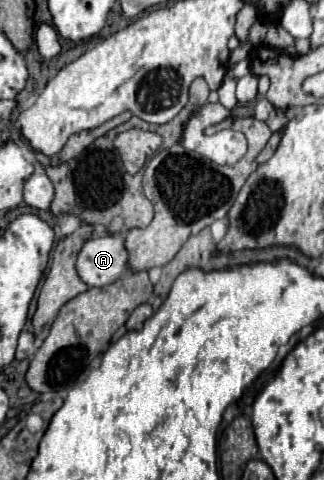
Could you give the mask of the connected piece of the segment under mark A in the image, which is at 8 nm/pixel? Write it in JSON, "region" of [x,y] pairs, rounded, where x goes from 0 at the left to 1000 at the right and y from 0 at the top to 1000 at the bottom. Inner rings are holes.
{"region":[[[377,488],[296,492],[241,529],[241,575],[272,596],[333,596],[395,563],[395,525]]]}

